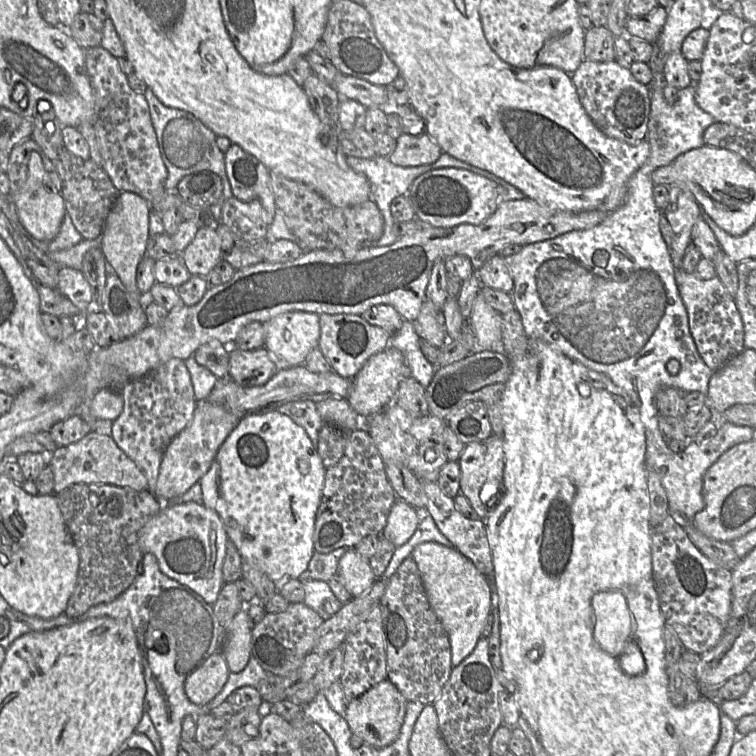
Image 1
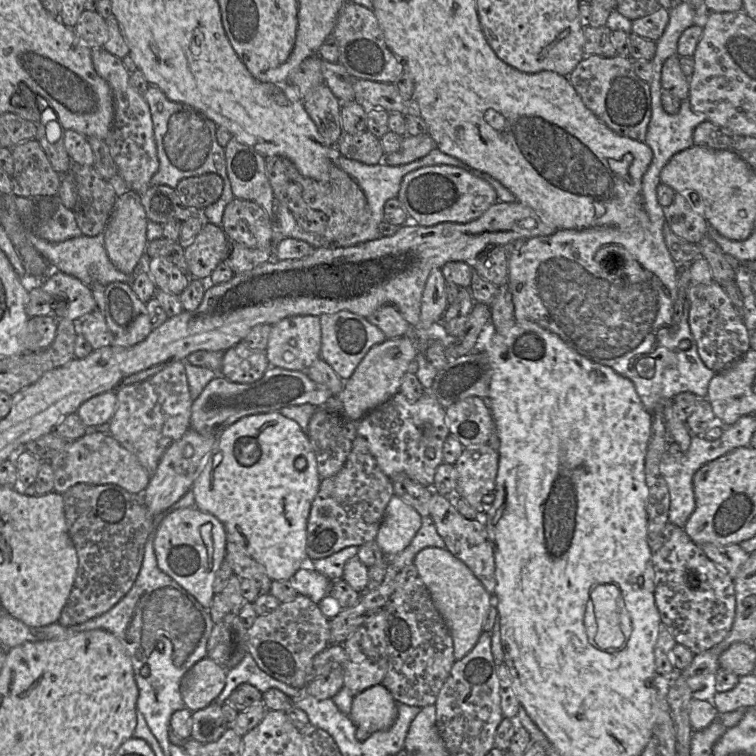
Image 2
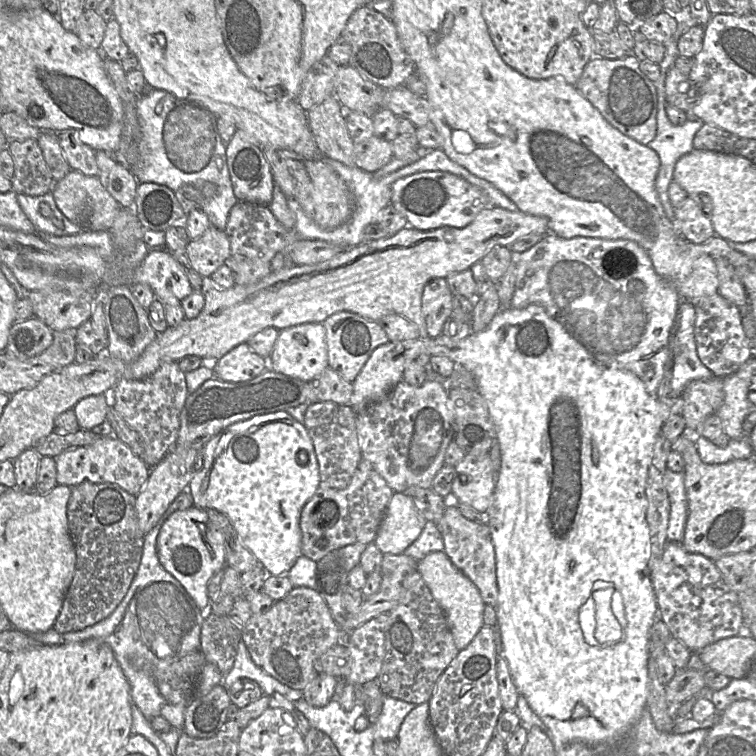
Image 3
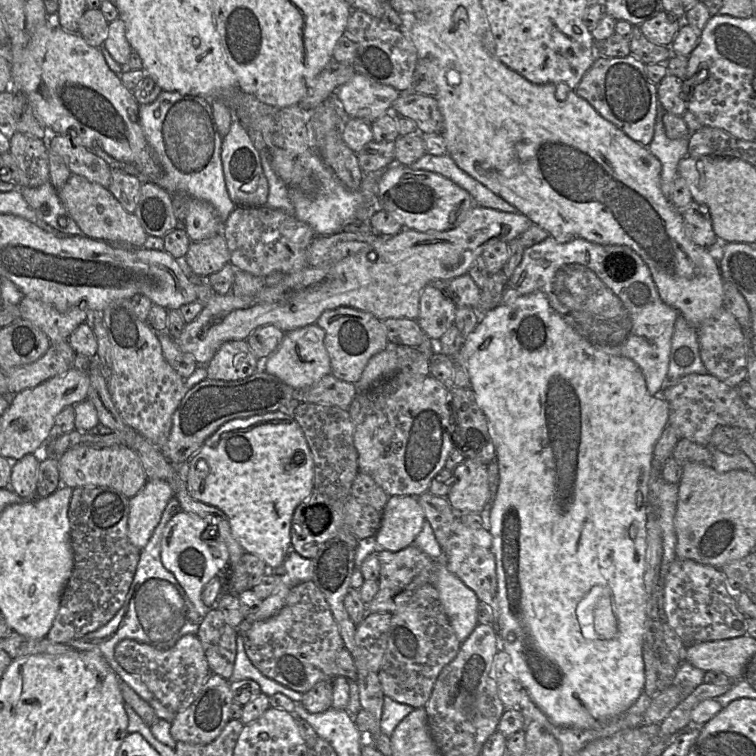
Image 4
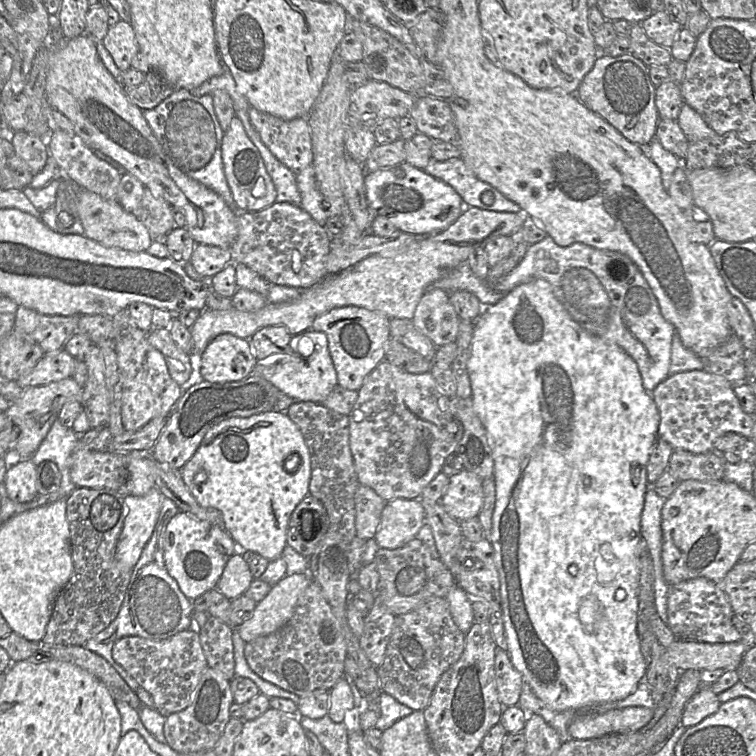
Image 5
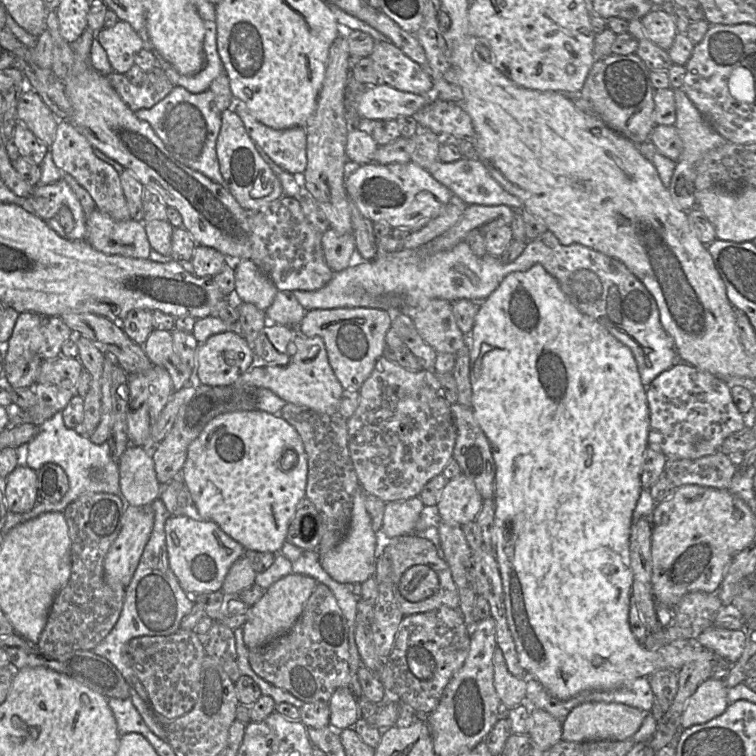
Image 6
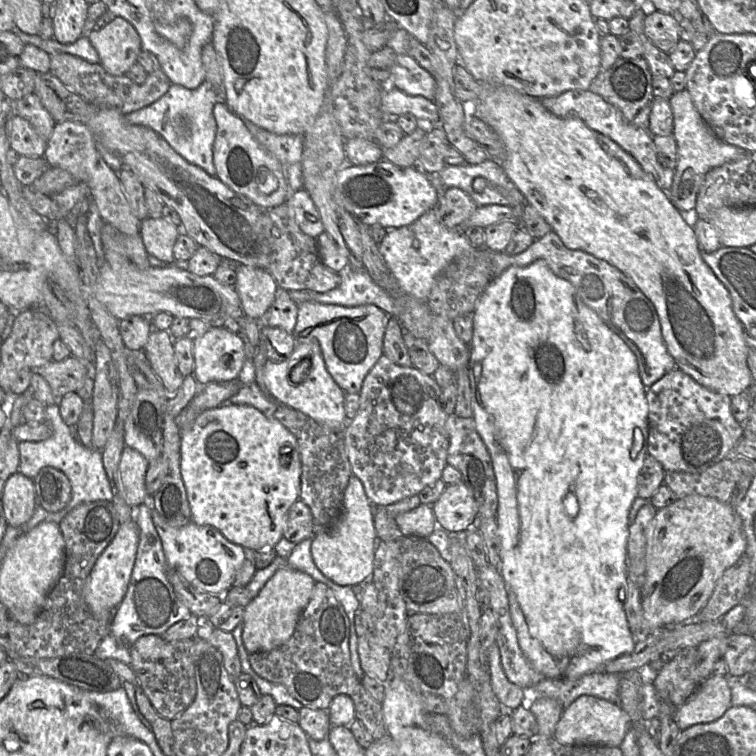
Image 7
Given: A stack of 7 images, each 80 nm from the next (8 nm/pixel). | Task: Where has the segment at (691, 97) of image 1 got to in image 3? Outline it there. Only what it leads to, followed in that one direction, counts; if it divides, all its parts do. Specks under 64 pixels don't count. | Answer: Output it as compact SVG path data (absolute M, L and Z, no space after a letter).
M659 76L659 78L654 81L657 94L657 131L655 138L648 144L648 146L653 149L660 158L660 168L656 177L655 186L659 194L660 201L664 208L667 217L670 220L674 220L674 208L670 202L668 188L670 183L673 181L673 173L676 162L683 155L691 152L693 147L693 139L697 131L702 127L704 122L699 118L695 118L691 112L686 112L687 121L683 125L675 126L673 125L666 113L666 93L665 93L665 80L666 76Z

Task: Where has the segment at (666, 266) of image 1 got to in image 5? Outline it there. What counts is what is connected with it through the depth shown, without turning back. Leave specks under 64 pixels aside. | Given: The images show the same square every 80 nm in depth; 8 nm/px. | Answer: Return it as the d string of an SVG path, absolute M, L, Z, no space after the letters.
M547 235L540 242L530 245L515 269L496 285L488 285L486 279L476 277L467 260L447 272L431 287L448 293L467 291L474 294L482 306L492 306L515 287L536 279L546 280L551 285L556 298L587 333L619 346L634 359L641 373L643 387L648 392L651 393L669 375L705 369L705 360L682 344L674 326L662 316L657 298L638 266L627 255L617 251L601 250L580 242L561 247L554 242L551 236Z

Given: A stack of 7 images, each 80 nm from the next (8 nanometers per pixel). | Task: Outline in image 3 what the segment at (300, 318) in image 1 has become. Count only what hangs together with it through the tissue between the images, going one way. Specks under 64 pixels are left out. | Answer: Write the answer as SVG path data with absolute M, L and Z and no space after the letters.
M302 323L279 330L271 354L267 357L266 370L309 382L328 367L326 333L322 323Z

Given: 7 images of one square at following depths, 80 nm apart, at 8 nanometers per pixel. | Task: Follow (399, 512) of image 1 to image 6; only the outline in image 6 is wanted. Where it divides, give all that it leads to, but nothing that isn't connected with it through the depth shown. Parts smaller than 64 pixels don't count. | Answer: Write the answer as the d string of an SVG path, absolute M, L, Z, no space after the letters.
M420 498L387 502L385 505L383 525L380 530L384 541L415 533L416 524L424 508Z

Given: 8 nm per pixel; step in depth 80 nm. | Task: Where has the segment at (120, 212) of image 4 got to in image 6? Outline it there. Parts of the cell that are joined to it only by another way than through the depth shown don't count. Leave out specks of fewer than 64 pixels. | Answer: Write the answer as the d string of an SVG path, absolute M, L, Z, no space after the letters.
M97 208L86 217L86 240L106 253L149 259L151 246L144 223L117 221Z

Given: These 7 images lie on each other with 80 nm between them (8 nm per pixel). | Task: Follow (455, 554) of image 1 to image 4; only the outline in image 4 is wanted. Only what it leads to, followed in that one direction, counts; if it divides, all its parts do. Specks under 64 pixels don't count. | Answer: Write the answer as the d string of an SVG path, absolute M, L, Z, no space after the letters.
M443 560L436 562L433 585L458 640L463 643L478 624L476 594L448 570Z

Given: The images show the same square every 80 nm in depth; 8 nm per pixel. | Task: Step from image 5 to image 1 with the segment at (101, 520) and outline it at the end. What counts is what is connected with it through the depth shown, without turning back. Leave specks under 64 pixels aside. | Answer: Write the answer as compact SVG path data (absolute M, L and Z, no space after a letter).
M74 484L58 493L56 498L79 553L77 584L64 613L69 617L78 617L93 606L114 601L140 574L144 556L139 545L140 532L144 525L160 512L160 500L148 490L135 491L109 484Z

